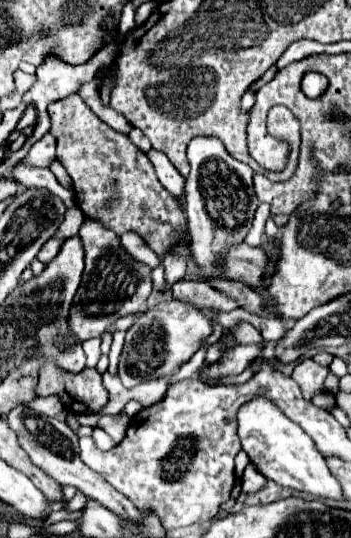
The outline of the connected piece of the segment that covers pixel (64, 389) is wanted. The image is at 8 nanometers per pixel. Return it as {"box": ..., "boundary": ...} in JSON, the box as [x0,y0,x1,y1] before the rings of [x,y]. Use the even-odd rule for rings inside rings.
{"box":[38,364,108,414],"boundary":[[[54,364],[40,368],[38,396],[58,394],[68,410],[84,414],[98,412],[108,402],[108,390],[96,368],[84,368],[78,374],[64,372]],[[80,404],[80,406],[76,406]]]}

